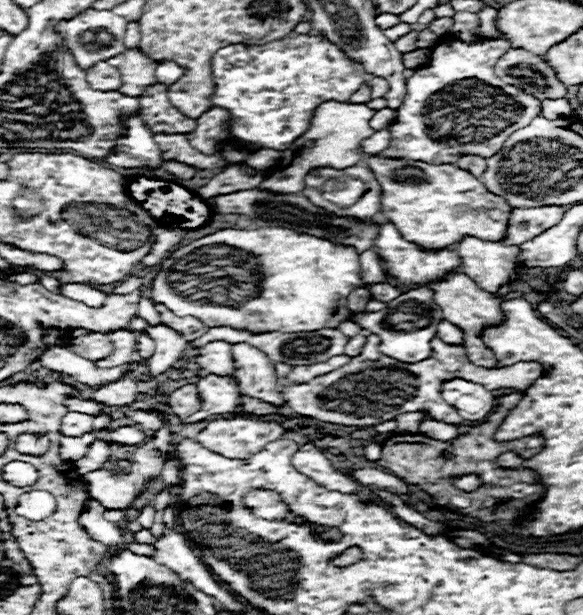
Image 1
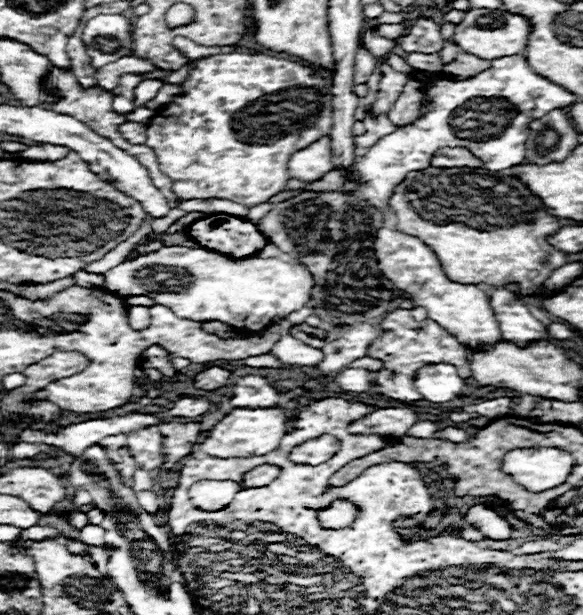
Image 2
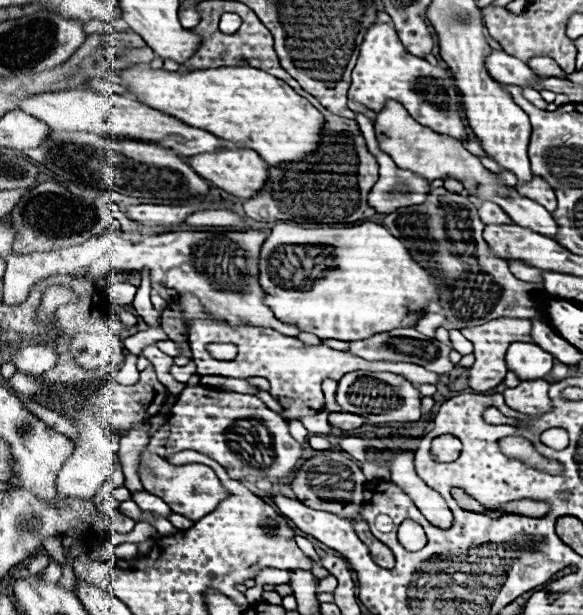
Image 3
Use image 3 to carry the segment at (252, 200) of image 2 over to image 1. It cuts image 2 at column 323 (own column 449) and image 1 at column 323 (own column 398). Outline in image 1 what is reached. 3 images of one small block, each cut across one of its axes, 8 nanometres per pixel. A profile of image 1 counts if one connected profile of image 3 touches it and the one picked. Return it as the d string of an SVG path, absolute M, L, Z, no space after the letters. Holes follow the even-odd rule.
M306 34L288 36L284 40L274 40L264 46L230 44L226 48L220 48L212 58L212 78L212 104L230 112L230 140L226 144L238 144L242 148L248 148L250 152L256 152L260 148L288 150L290 144L308 130L312 112L322 102L348 102L350 94L368 80L362 64L350 62L334 44L328 44L328 40Z

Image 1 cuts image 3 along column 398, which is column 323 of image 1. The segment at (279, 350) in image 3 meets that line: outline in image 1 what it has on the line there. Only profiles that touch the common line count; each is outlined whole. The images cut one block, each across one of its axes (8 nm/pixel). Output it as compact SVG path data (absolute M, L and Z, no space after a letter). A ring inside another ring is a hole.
M340 354L340 356L332 356L332 358L326 360L326 362L318 362L318 364L310 364L310 366L294 366L286 380L292 382L292 384L302 384L302 382L312 380L312 378L316 378L316 376L328 374L328 372L332 372L332 370L348 364L348 362L350 362L350 356Z

